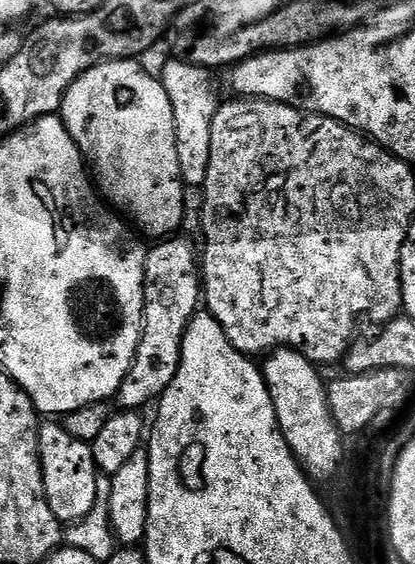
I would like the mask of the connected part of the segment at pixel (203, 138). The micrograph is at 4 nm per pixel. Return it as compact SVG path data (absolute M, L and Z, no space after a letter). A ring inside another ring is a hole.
M168 58L163 67L161 82L165 93L169 93L169 101L173 105L173 121L175 122L175 140L177 141L177 161L179 162L179 178L188 188L202 188L205 177L209 173L209 153L213 141L213 117L221 106L221 98L215 92L215 79L205 67L194 67L183 59Z

